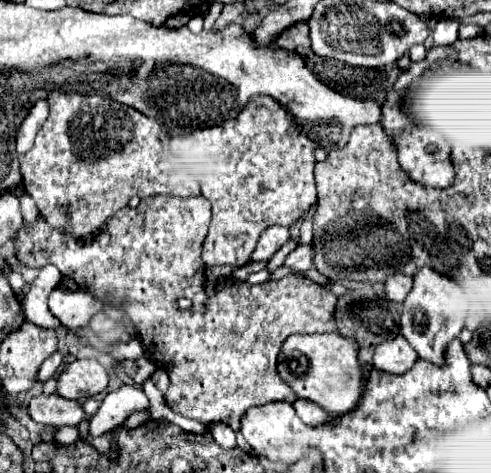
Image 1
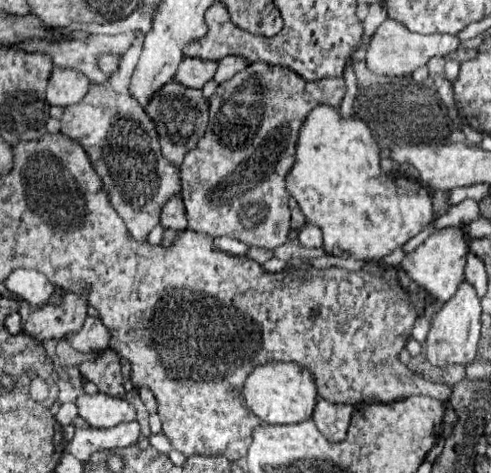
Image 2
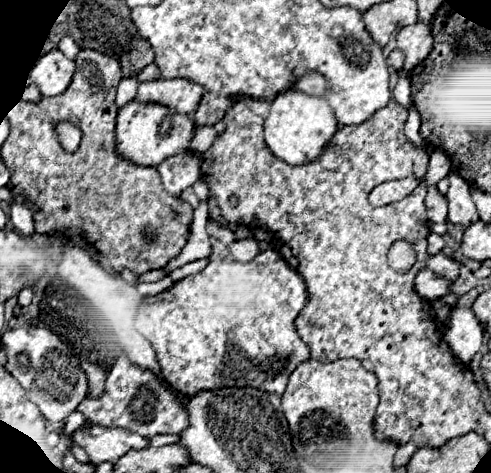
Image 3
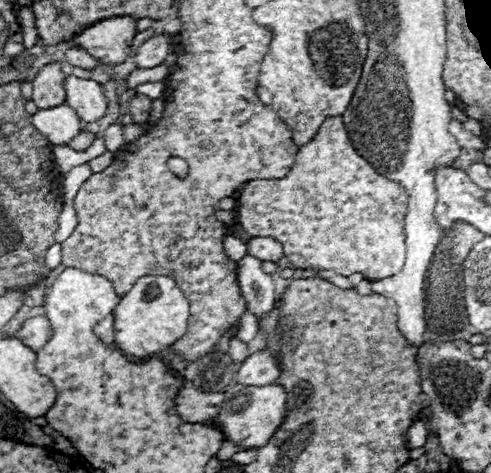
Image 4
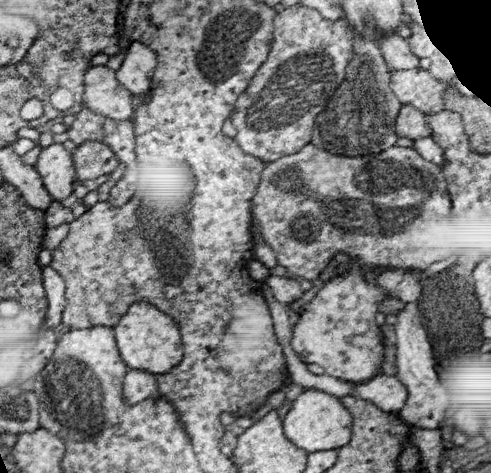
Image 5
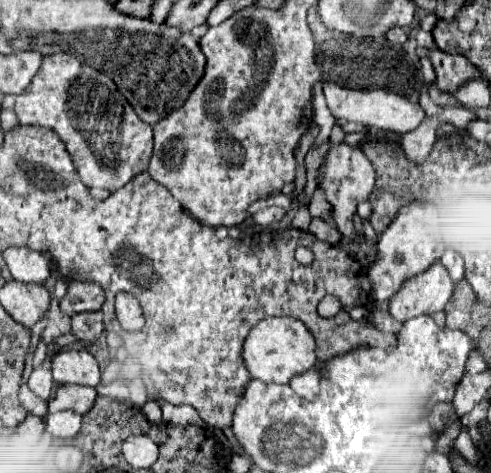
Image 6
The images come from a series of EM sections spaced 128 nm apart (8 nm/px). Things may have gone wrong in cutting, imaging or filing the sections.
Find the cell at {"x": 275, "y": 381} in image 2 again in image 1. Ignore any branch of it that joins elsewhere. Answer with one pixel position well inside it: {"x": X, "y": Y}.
{"x": 323, "y": 369}

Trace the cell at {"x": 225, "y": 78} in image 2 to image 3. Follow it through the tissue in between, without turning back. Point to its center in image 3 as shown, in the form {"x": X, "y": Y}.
{"x": 101, "y": 444}

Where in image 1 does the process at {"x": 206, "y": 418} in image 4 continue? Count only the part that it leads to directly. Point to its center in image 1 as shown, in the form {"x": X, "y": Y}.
{"x": 397, "y": 357}

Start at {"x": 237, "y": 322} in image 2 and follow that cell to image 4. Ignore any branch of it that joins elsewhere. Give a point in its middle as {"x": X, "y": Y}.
{"x": 135, "y": 219}

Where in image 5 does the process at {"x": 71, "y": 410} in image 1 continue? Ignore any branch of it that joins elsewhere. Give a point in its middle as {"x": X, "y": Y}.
{"x": 23, "y": 177}

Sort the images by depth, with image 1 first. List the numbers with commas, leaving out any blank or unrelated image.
1, 4, 3, 6, 5, 2

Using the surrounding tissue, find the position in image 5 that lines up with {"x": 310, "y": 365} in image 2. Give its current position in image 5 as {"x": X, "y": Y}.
{"x": 180, "y": 342}

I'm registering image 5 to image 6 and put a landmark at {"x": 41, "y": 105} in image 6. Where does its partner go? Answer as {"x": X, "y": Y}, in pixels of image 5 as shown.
{"x": 285, "y": 31}

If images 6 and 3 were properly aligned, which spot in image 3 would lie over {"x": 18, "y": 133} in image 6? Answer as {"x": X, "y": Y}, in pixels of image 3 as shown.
{"x": 398, "y": 460}

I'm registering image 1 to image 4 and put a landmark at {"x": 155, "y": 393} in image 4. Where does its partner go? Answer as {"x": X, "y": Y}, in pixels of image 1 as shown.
{"x": 388, "y": 382}

